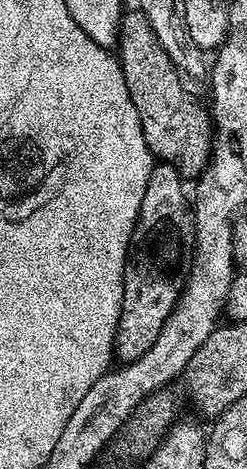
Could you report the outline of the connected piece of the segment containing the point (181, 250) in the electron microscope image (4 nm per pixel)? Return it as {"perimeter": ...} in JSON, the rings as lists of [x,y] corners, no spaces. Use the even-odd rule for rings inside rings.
{"perimeter":[[[164,162],[154,163],[151,178],[147,178],[147,191],[143,194],[143,206],[139,206],[129,259],[125,261],[123,306],[113,343],[116,359],[121,364],[143,358],[143,354],[155,346],[155,338],[159,338],[181,297],[187,257],[193,247],[191,204],[181,183],[181,173],[172,164]]]}

